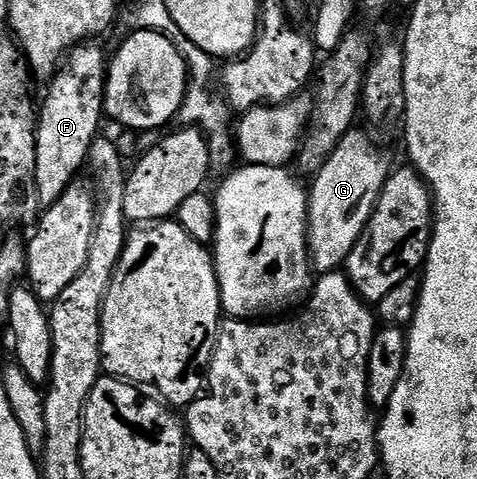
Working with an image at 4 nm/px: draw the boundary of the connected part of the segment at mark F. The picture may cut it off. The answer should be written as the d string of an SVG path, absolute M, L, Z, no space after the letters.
M99 45L72 49L46 86L47 96L37 111L35 129L35 188L40 208L55 204L76 182L75 174L88 166L91 146L100 138L99 122L104 122L103 88L107 82L108 60Z

